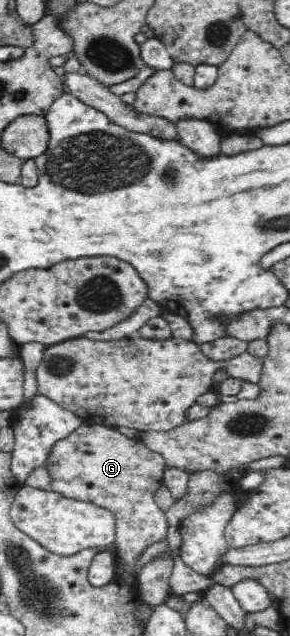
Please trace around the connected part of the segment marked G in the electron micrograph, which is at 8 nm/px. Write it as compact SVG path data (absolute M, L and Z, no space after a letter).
M82 424L68 437L59 439L52 448L47 459L47 468L50 474L50 489L80 501L91 501L100 507L105 507L115 513L116 518L116 543L113 551L116 554L119 575L130 588L138 589L138 565L147 557L148 551L154 543L167 539L170 527L165 513L160 510L154 501L158 487L163 484L163 471L165 459L163 455L148 449L142 441L128 438L112 427L93 424Z

